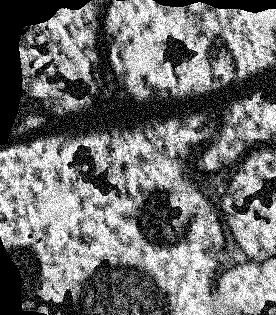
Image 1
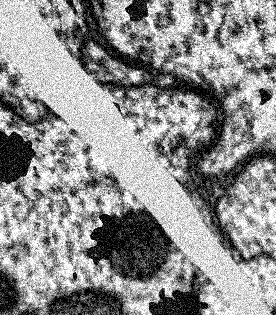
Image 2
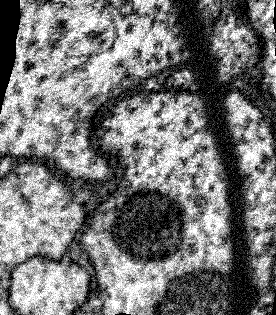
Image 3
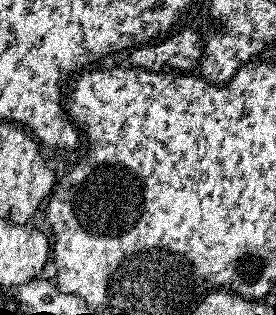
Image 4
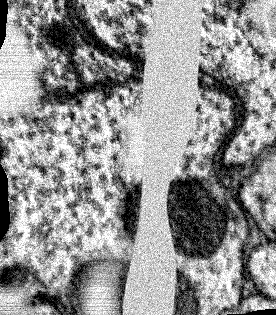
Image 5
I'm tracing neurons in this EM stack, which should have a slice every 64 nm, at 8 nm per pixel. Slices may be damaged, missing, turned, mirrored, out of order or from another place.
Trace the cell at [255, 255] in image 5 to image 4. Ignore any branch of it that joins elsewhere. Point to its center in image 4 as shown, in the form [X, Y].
[8, 254]

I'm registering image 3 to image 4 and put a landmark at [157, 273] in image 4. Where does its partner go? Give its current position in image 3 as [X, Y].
[206, 295]

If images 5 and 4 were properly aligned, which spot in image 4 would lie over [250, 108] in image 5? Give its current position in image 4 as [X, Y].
[52, 91]

